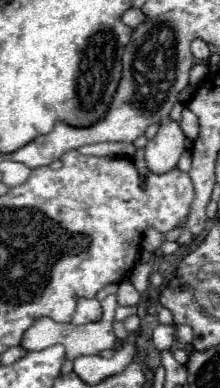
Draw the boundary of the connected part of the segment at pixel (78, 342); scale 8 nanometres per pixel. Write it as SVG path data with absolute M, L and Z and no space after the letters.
M108 296L100 304L102 304L102 318L96 322L90 322L90 324L82 324L82 326L58 324L50 318L38 318L34 322L34 326L30 326L26 330L24 340L22 340L22 348L44 350L44 348L50 348L54 344L62 344L66 348L66 358L70 358L70 360L76 360L78 356L86 356L86 354L100 354L102 350L108 350L108 348L118 348L120 340L112 334L112 320L114 320L114 312L118 308L116 296Z

